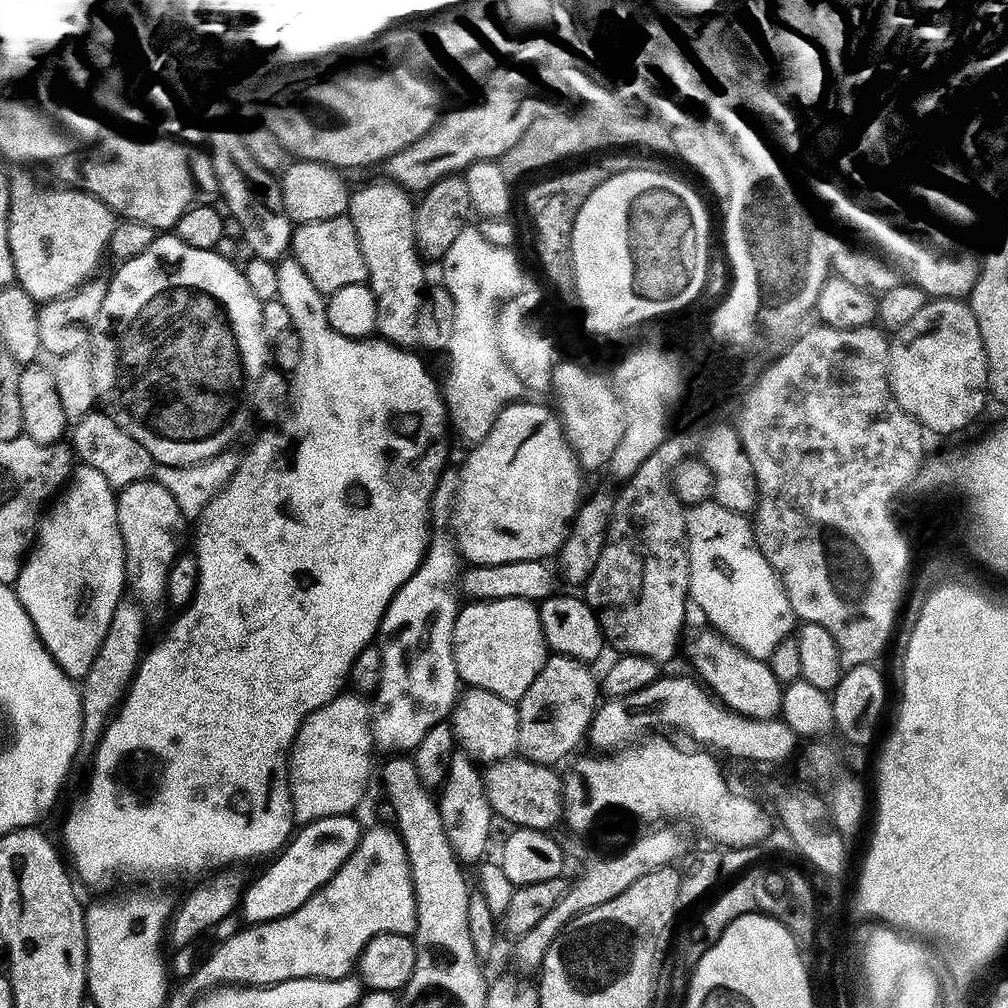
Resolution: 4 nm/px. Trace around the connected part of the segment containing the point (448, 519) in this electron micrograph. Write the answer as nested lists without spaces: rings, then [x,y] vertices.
[[[446,470],[437,478],[430,505],[428,551],[424,553],[423,560],[412,571],[408,581],[394,593],[392,601],[386,606],[383,618],[380,619],[378,629],[380,680],[376,683],[376,691],[370,696],[368,731],[373,745],[379,751],[381,748],[382,751],[388,752],[384,754],[408,754],[416,749],[431,727],[451,717],[452,707],[462,684],[459,674],[456,673],[452,653],[452,627],[458,611],[457,593],[453,585],[457,583],[462,571],[462,557],[456,546],[456,537],[452,534],[452,507],[456,504],[456,491],[459,485],[460,474],[456,470]]]

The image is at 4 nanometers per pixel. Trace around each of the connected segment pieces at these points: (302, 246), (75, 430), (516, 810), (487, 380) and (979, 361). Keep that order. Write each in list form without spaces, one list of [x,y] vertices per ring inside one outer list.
[[[347,215],[296,224],[292,230],[290,256],[304,271],[309,285],[321,294],[342,290],[342,286],[354,286],[367,281],[366,264],[358,246],[358,236]]]
[[[88,411],[76,420],[77,424],[75,421],[71,425],[72,440],[70,439],[70,444],[75,455],[83,463],[94,466],[94,470],[98,470],[98,474],[102,474],[102,478],[106,478],[106,482],[110,482],[113,490],[130,486],[136,480],[149,479],[154,472],[154,461],[143,439],[139,435],[131,436],[114,417],[98,411]]]
[[[509,758],[487,765],[483,769],[484,789],[493,813],[509,820],[516,828],[538,828],[552,830],[562,820],[564,793],[562,780],[557,769],[547,764],[539,764],[527,758]]]
[[[465,226],[442,258],[442,283],[454,298],[454,342],[450,342],[446,353],[448,386],[444,392],[451,427],[472,446],[486,438],[494,418],[507,404],[525,395],[525,377],[506,355],[500,328],[501,307],[526,288],[520,260],[514,253],[512,248],[486,242],[476,226]]]
[[[929,299],[907,326],[902,326],[902,330],[894,333],[888,349],[894,394],[900,405],[929,433],[941,432],[948,436],[951,432],[962,431],[967,424],[972,424],[979,418],[984,403],[990,400],[988,359],[978,322],[971,307],[963,299]]]

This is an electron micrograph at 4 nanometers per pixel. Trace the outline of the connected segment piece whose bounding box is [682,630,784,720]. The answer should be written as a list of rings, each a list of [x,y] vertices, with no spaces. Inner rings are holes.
[[[715,630],[707,631],[690,637],[688,645],[686,640],[682,648],[682,652],[688,655],[693,670],[697,672],[695,675],[725,707],[740,716],[750,716],[754,720],[777,719],[781,715],[784,688],[780,680],[774,678],[767,660],[746,654],[738,645],[731,644]]]

